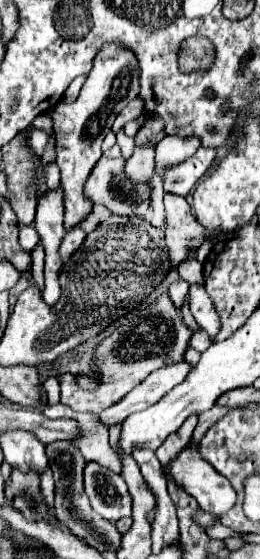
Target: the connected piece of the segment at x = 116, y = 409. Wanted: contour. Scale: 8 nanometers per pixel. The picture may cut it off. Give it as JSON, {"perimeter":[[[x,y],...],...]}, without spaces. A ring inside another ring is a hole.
{"perimeter":[[[180,360],[176,364],[168,364],[164,368],[154,370],[144,382],[140,382],[140,386],[130,390],[118,404],[104,410],[100,414],[102,422],[108,426],[118,424],[118,422],[124,422],[126,416],[140,412],[140,410],[146,410],[148,406],[158,402],[164,394],[168,394],[174,386],[184,382],[184,378],[190,372],[192,372],[192,364],[186,360]]]}

